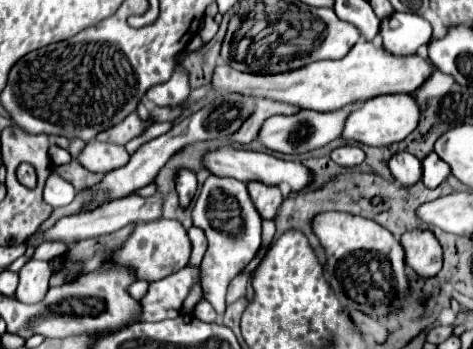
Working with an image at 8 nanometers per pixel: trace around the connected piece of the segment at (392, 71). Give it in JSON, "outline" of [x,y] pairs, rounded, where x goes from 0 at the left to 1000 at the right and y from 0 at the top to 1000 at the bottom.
{"outline":[[[759,115],[738,155],[721,172],[679,172],[636,189],[636,201],[611,201],[603,212],[518,212],[488,189],[455,189],[446,218],[446,252],[455,264],[497,264],[510,275],[569,281],[632,309],[658,309],[670,321],[704,321],[738,298],[767,298],[801,269],[877,264],[899,223],[915,206],[915,189],[890,160],[831,160],[793,120]]]}

